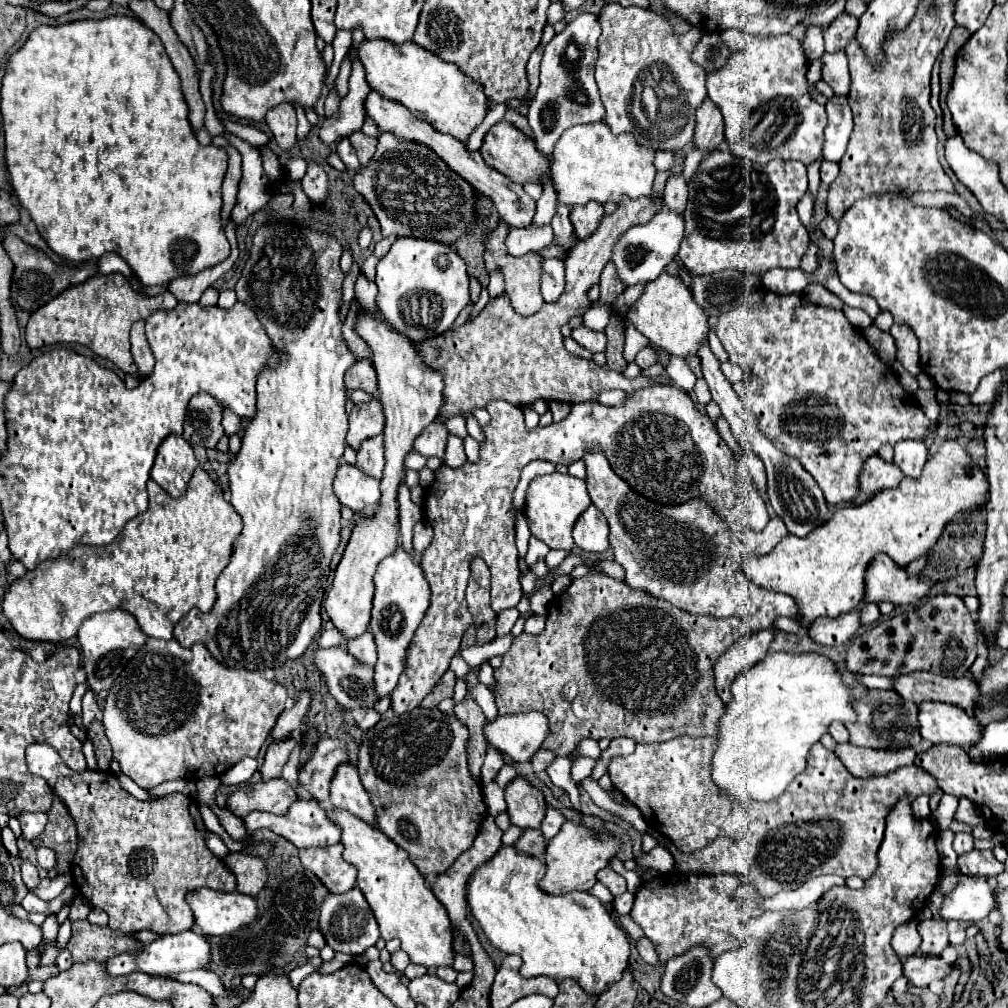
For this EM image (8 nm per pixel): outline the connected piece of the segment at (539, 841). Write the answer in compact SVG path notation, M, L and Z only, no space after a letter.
M525 830L517 842L513 844L517 852L523 852L523 854L529 854L533 858L543 858L543 848L545 848L547 840L541 836L539 830Z

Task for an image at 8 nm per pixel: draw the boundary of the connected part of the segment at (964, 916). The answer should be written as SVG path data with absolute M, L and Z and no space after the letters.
M959 874L959 886L945 896L939 916L943 920L979 922L995 908L995 894L989 878L967 878Z

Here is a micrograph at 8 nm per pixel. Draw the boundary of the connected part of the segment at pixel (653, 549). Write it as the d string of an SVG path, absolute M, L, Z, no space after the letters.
M587 452L583 454L583 462L587 468L585 482L589 498L609 522L609 542L631 588L641 588L691 614L713 618L737 616L751 632L769 628L777 616L795 616L795 600L791 596L747 582L741 570L743 560L769 554L789 534L779 518L771 518L763 532L745 528L739 534L731 534L705 502L693 500L683 506L655 506L655 502L639 498L611 470L605 454Z

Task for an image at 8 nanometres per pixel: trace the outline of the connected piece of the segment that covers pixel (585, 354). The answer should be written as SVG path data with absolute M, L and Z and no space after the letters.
M571 337L565 338L565 340L563 340L563 344L565 344L565 350L579 358L583 358L583 360L589 360L589 358L593 356L589 350L585 350L585 348L580 346Z

